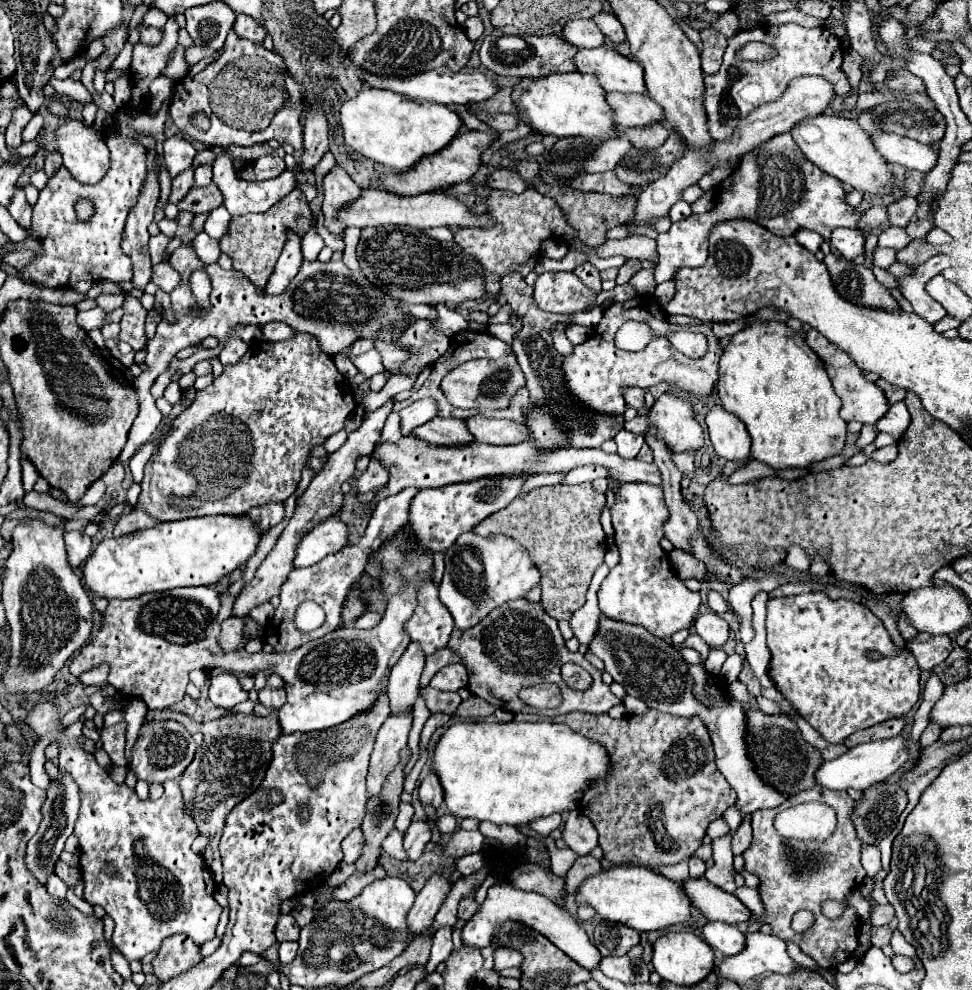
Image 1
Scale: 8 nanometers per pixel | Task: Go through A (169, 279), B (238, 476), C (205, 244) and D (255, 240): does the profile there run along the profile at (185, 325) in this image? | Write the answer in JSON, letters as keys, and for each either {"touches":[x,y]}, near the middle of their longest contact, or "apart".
{"A":{"touches":[179,275]},"B":{"touches":[318,341]},"C":{"touches":[199,258]},"D":{"touches":[248,279]}}

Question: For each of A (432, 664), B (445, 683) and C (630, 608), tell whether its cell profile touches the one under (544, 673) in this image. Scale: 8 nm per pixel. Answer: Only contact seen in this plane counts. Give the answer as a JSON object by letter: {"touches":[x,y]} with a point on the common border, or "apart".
{"A":{"touches":[452,653]},"B":{"touches":[464,666]},"C":"apart"}

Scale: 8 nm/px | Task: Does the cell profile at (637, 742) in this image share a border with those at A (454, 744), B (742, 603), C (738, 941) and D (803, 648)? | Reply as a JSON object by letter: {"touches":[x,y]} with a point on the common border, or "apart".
{"A":{"touches":[592,740]},"B":"apart","C":"apart","D":"apart"}

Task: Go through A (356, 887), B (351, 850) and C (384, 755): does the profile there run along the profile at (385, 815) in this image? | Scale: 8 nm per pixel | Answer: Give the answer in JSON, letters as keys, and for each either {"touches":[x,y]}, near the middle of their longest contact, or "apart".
{"A":{"touches":[368,871]},"B":{"touches":[362,845]},"C":{"touches":[384,779]}}

